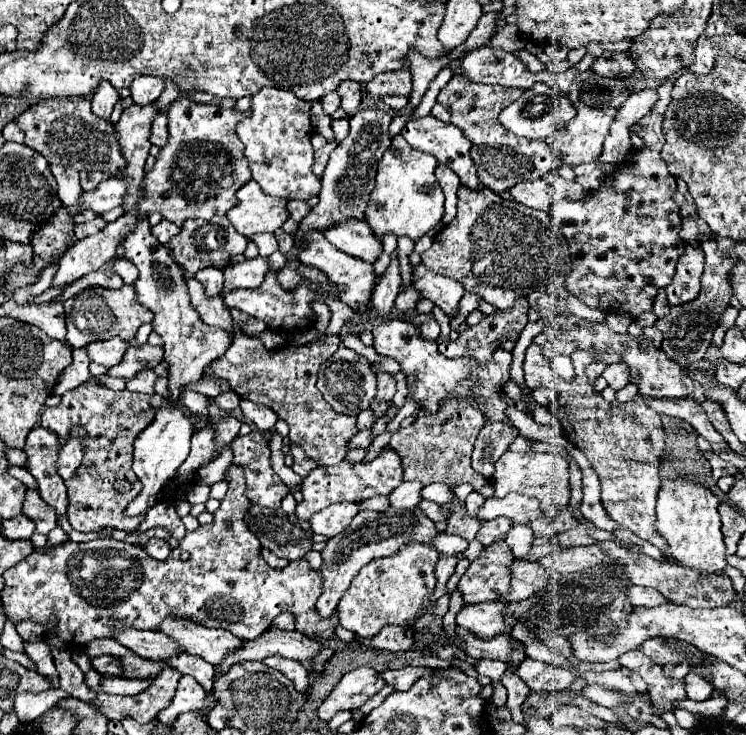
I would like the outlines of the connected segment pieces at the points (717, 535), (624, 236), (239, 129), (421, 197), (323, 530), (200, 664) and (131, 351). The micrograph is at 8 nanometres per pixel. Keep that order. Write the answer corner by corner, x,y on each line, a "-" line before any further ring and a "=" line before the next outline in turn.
688,477
666,479
658,491
656,501
656,529
670,545
670,555
690,569
700,569
708,573
720,573
726,565
726,547
720,531
720,515
718,507
720,499
700,485
698,481
690,481
=
642,149
634,157
618,167
616,175
604,179
598,191
586,195
580,201
562,201
552,207
552,223
560,227
570,245
572,271
566,279
566,289
582,303
595,309
614,309
611,312
628,313
634,319
652,309
658,287
666,287
674,273
678,257
684,253
684,243
678,237
680,213
672,201
676,181
666,169
660,153
=
262,87
252,95
250,117
236,125
236,133
246,145
244,155
250,163
252,179
264,189
264,193
300,201
318,195
320,179
310,169
314,163
314,147
310,143
312,123
308,103
298,101
298,97
286,89
=
402,135
392,139
392,145
380,159
376,187
370,195
370,205
366,207
366,221
378,239
384,239
384,235
406,235
412,241
418,241
438,225
444,215
444,193
434,177
436,165
438,161
431,154
410,149
=
354,502
335,503
314,514
309,523
313,533
329,539
349,527
359,511
358,505
=
182,653
182,655
178,655
178,657
170,657
168,663
170,663
174,669
178,669
180,673
186,673
186,675
192,675
194,679
198,679
198,683
206,689
206,693
212,693
214,665
206,663
206,661
200,659
200,657
188,655
188,653
=
142,345
142,347
128,347
124,353
122,361
106,371
108,377
124,377
132,379
142,367
156,367
164,359
164,349
162,347
152,347
152,345

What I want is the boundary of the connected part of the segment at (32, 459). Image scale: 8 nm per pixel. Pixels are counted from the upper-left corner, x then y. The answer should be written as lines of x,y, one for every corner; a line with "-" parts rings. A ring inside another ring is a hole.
38,425
30,431
26,441
26,453
30,473
40,485
38,493
48,505
56,509
58,515
64,515
68,507
68,497
64,479
58,475
58,449
58,435
50,433
50,429

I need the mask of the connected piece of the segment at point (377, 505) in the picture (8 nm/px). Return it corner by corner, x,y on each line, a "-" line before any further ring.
380,495
380,497
372,497
372,499
366,499
366,501
360,501
358,503
360,509
376,509
376,511
384,511
390,507
390,501
386,495

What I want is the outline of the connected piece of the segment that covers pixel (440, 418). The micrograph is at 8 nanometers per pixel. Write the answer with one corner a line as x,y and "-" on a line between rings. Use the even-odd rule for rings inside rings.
454,397
444,401
438,413
418,413
410,427
398,429
390,439
390,447
402,457
402,481
420,481
422,485
448,483
452,487
468,483
476,491
482,489
488,479
472,469
472,449
484,423
482,409
474,409
468,401
454,401

